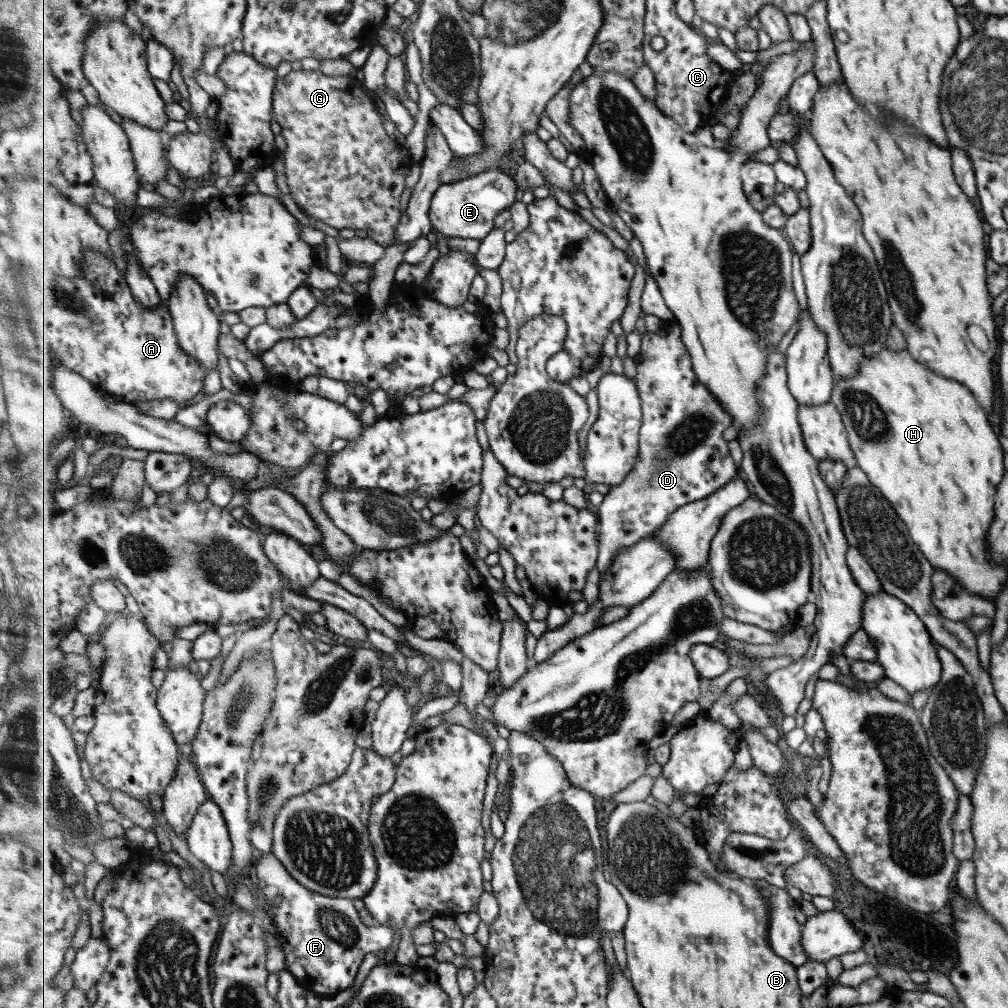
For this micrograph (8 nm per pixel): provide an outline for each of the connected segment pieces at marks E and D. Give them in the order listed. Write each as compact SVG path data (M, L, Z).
M493 169L451 184L443 184L432 200L430 217L441 238L475 238L482 240L495 228L499 212L509 210L517 202L519 189L512 174Z
M677 320L664 322L661 328L655 332L646 331L642 337L642 346L640 352L634 357L634 363L636 365L636 371L638 374L634 380L637 383L637 388L640 390L640 395L643 400L644 409L644 423L640 430L640 452L634 466L634 469L627 475L627 478L617 486L613 486L609 491L609 494L605 495L604 500L598 507L600 526L599 526L599 543L600 543L600 555L598 556L598 563L596 564L597 570L599 570L600 581L603 580L603 575L606 575L609 571L612 572L612 564L615 563L616 554L625 547L632 547L634 544L641 542L643 539L653 536L654 532L659 530L668 522L672 512L679 510L686 504L697 502L703 499L707 499L715 492L720 491L722 488L728 486L732 480L738 476L740 467L733 462L733 458L729 455L729 444L723 440L723 432L733 424L734 418L728 413L728 409L724 408L719 397L715 395L708 386L705 386L704 382L700 381L697 377L697 372L693 369L692 355L688 352L687 346L684 344L684 338L681 326Z

